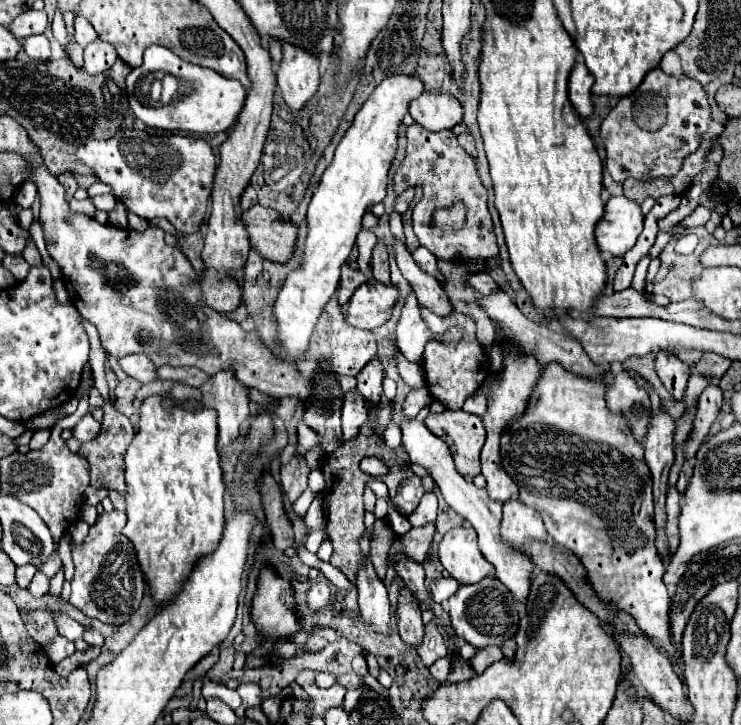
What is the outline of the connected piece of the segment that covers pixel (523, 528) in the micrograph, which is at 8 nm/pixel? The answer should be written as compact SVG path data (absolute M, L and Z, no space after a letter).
M507 500L503 504L503 522L501 522L501 536L513 544L519 550L525 550L525 542L535 538L535 540L547 540L547 530L543 526L543 520L537 510L531 506L525 506L521 500Z

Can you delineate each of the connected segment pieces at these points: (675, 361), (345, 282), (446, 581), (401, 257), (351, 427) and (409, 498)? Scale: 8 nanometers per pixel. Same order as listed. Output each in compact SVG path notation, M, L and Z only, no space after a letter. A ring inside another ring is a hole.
M661 350L655 360L655 370L657 370L657 376L661 378L663 386L673 394L673 398L679 400L685 394L687 380L691 374L689 364L681 362L673 352Z
M345 264L345 266L341 268L341 282L339 282L339 304L341 304L341 306L345 306L345 304L351 300L353 292L355 292L361 284L365 284L365 282L367 282L367 276L365 276L363 272L359 272L359 270L351 268L349 264Z
M435 578L433 582L431 582L431 596L433 596L433 600L437 602L437 604L443 604L449 596L453 596L455 592L457 592L457 588L459 588L459 582L455 580L455 578Z
M395 242L395 260L397 260L401 274L413 286L415 296L419 300L419 306L429 308L437 316L449 316L453 312L449 296L445 294L441 284L435 278L431 278L429 274L421 272L421 268L417 268L415 260L411 258L411 252L401 242Z
M349 390L345 394L343 416L341 416L341 420L343 420L343 442L353 440L359 434L361 424L367 422L365 408L363 408L363 402L359 398L363 398L363 396L357 390Z
M419 476L405 478L397 490L397 496L393 498L393 508L401 516L409 516L419 506L419 500L423 494L425 494L425 488L423 488L423 482Z

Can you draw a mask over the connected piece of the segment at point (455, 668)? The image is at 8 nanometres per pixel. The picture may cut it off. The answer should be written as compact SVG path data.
M449 650L449 658L451 658L451 672L447 676L447 682L459 682L459 680L467 680L475 674L475 670L471 668L471 664L467 660L463 660L459 654Z

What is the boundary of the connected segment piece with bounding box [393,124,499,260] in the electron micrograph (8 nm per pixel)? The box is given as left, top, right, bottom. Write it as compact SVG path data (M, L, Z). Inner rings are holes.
M421 124L407 128L407 156L393 178L395 194L401 194L409 186L421 186L423 198L413 208L413 230L427 250L443 260L489 260L499 256L493 220L487 210L487 190L477 174L477 160L469 156L459 144L451 130L429 132ZM463 202L467 208L465 226L457 232L443 232L433 228L433 212L451 208Z

